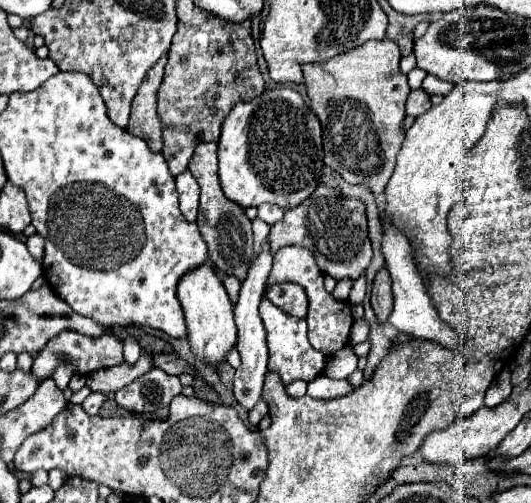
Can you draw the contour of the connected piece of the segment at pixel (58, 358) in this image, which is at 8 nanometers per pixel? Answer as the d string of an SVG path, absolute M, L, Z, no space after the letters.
M61 331L59 335L55 335L53 339L49 339L49 343L39 349L33 355L33 367L31 367L31 375L43 383L45 379L53 377L53 371L59 365L73 365L77 375L91 375L93 371L105 369L105 367L115 367L121 363L121 341L113 339L113 335L99 335L97 339L89 337L89 335L81 335L79 331Z

